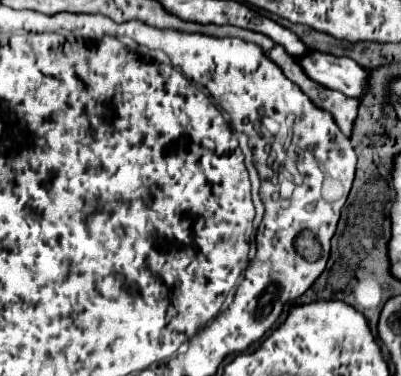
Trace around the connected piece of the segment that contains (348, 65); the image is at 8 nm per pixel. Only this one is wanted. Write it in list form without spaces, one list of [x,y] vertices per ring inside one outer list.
[[[307,51],[303,57],[295,57],[307,77],[315,83],[341,91],[349,97],[359,97],[365,91],[367,71],[349,57],[335,57],[331,53]]]

